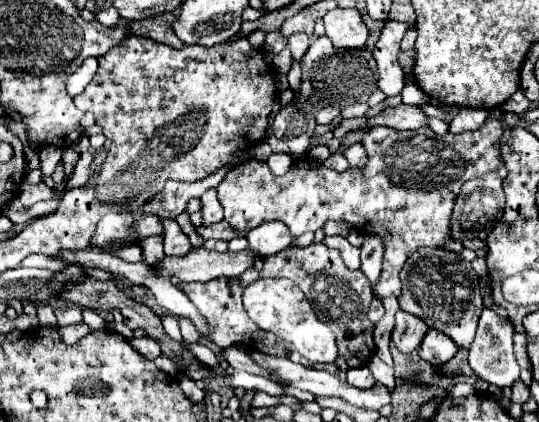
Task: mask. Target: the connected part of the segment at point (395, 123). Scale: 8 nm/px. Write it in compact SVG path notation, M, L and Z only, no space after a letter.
M400 104L396 108L384 108L378 116L368 120L368 126L388 126L394 130L418 130L426 126L428 116L418 106Z

